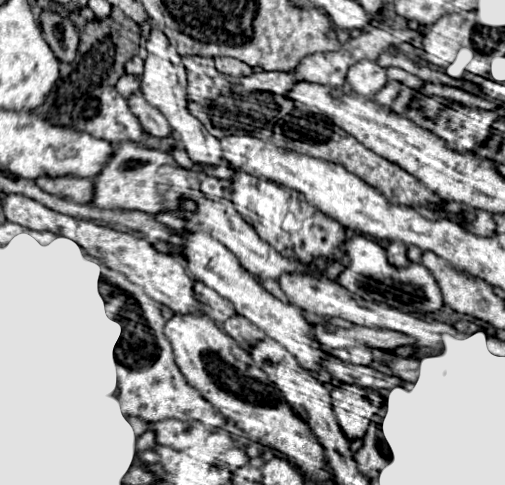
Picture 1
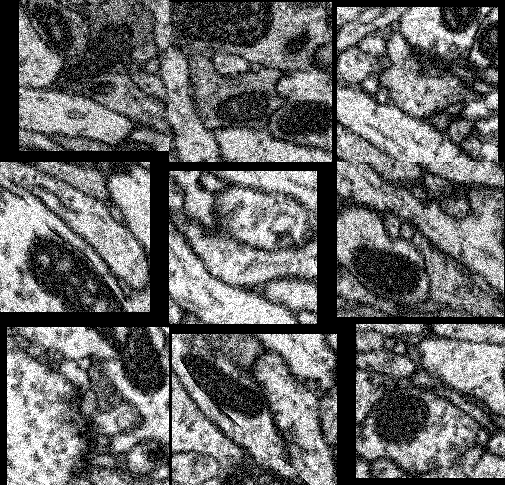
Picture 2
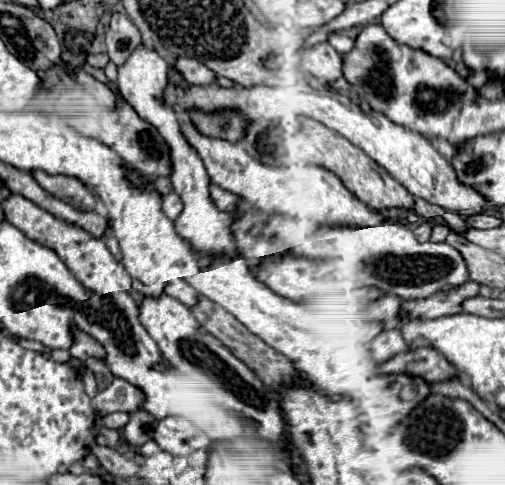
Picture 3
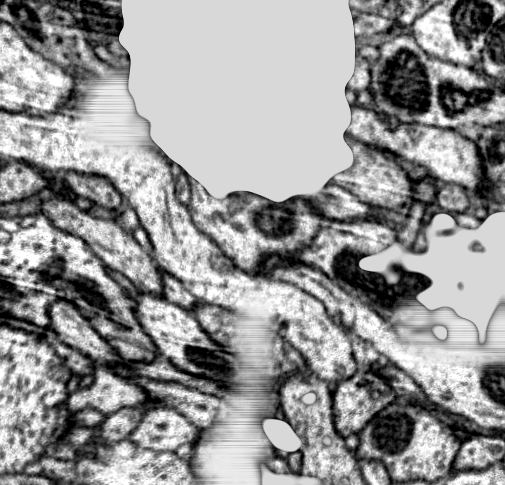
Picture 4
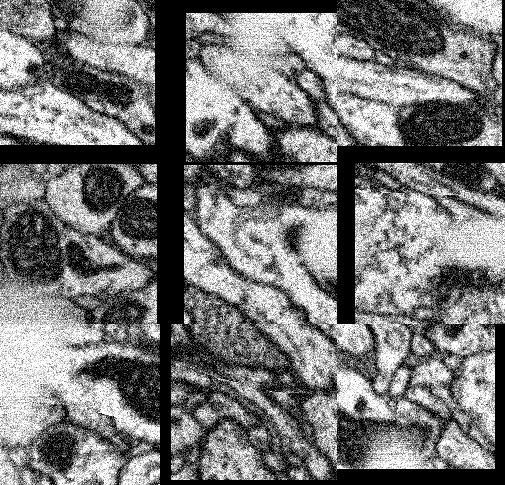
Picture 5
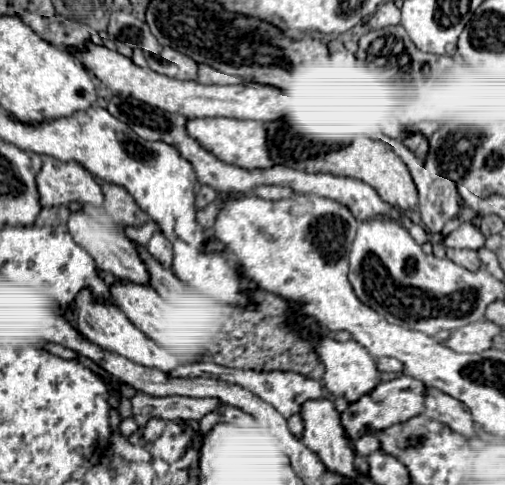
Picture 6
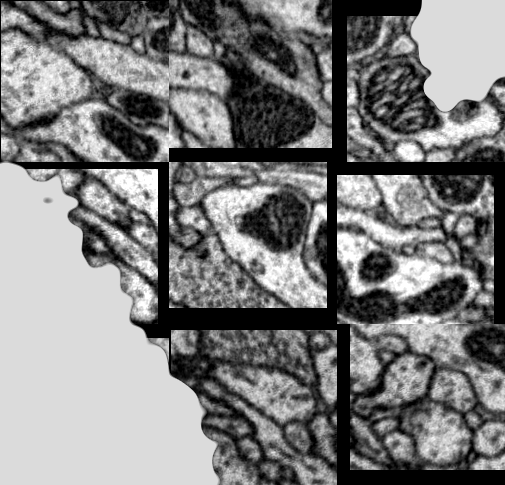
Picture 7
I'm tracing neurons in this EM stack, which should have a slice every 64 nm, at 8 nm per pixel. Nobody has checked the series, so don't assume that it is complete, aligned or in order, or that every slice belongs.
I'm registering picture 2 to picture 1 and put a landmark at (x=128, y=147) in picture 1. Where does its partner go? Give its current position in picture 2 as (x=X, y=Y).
(x=143, y=124)

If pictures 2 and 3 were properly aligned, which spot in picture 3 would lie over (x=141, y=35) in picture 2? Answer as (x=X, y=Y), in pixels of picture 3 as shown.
(x=97, y=45)

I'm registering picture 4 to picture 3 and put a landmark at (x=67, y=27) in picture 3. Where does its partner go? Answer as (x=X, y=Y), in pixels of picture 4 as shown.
(x=90, y=22)

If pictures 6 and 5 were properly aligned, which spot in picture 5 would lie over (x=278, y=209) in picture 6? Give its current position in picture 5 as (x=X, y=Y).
(x=251, y=214)

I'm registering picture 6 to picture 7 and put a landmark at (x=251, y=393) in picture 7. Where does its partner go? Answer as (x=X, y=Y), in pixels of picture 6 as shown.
(x=262, y=389)

